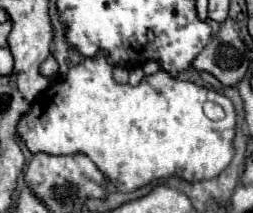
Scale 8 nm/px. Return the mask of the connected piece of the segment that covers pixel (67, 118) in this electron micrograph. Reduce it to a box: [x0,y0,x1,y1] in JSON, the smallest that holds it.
[17,51,233,191]

